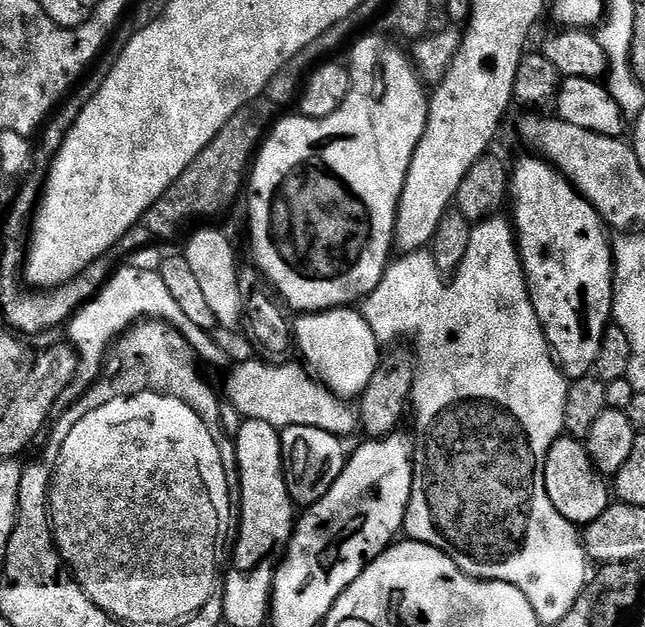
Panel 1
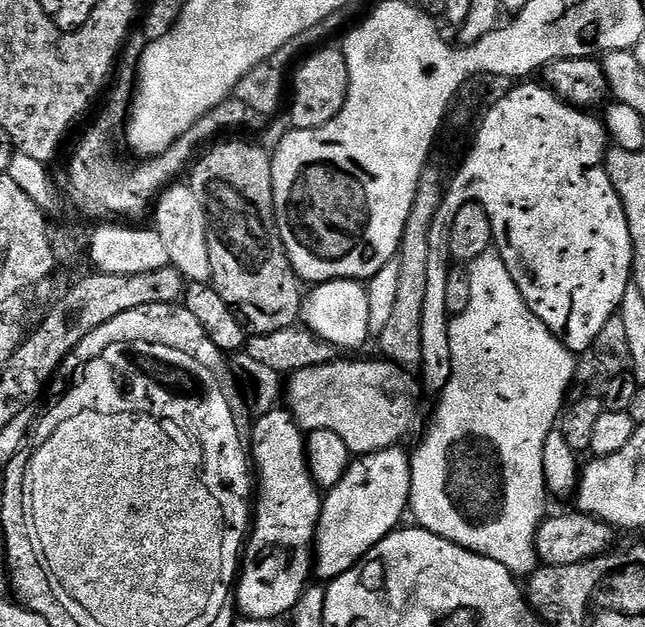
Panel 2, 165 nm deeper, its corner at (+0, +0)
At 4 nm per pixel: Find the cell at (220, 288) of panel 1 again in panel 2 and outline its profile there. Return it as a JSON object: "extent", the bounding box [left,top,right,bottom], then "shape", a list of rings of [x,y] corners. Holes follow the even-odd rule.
{"extent":[154,182,212,284],"shape":[[[184,182],[169,187],[154,205],[154,231],[166,245],[168,263],[183,274],[185,281],[206,284],[212,279],[210,246],[208,245],[208,216],[204,213],[198,194]]]}

